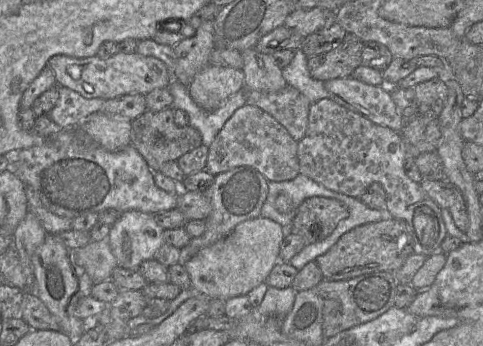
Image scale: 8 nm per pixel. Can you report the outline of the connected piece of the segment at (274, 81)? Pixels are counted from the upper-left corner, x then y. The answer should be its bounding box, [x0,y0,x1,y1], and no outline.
[241,48,287,92]

